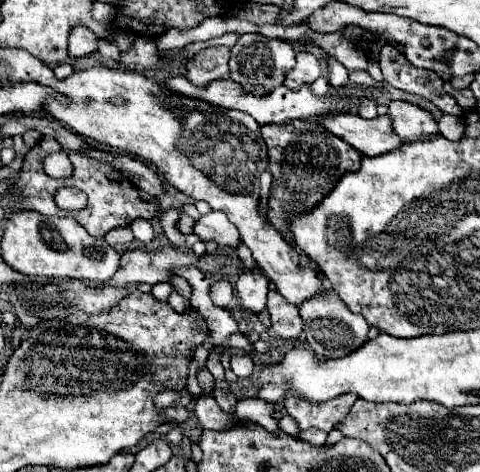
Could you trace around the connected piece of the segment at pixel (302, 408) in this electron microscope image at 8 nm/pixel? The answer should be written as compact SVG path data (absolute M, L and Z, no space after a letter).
M344 393L326 403L310 403L294 395L288 395L284 399L284 407L286 407L286 413L298 423L300 431L322 429L328 433L334 429L338 421L346 417L346 413L350 411L356 399L358 397L354 393Z

